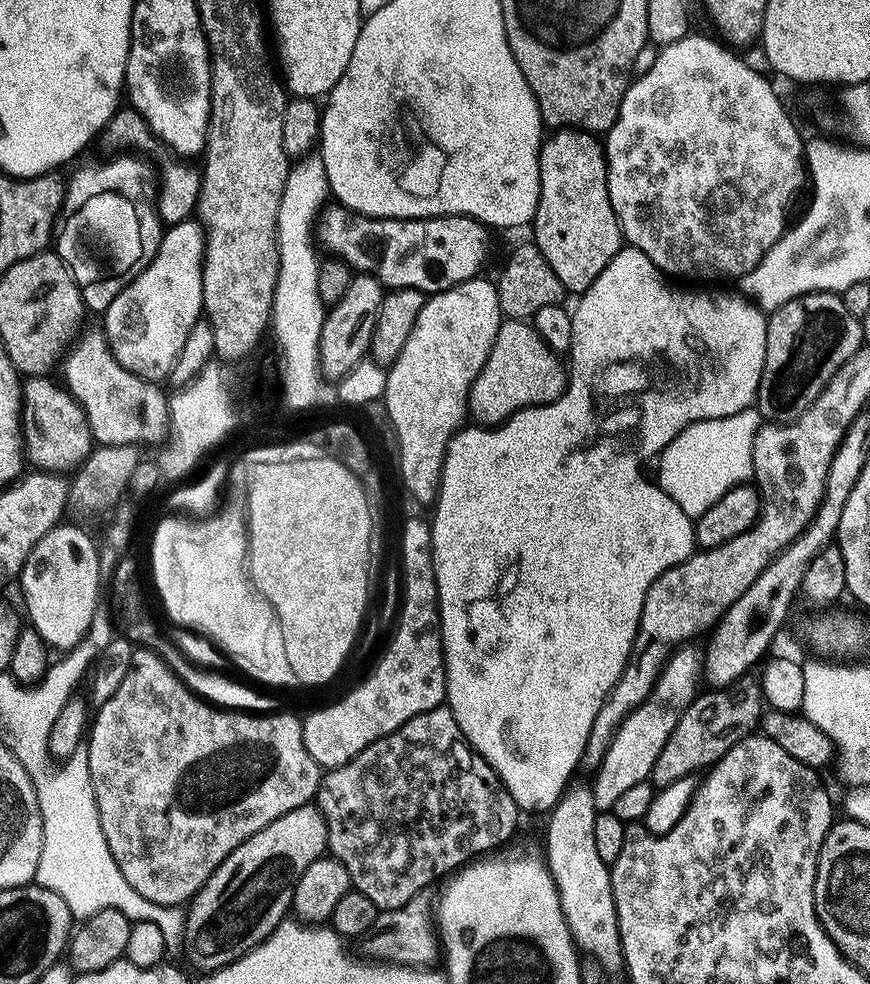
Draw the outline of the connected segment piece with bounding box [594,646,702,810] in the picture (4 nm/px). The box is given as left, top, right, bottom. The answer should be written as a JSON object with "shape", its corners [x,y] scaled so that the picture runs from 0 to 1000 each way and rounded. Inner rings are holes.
{"shape":[[[783,657],[772,664],[759,682],[759,688],[754,690],[752,701],[717,731],[709,742],[701,762],[697,762],[689,780],[683,785],[686,822],[702,823],[710,807],[748,790],[752,774],[756,774],[756,766],[761,766],[761,758],[766,758],[766,750],[775,746],[775,738],[779,738],[784,726],[807,699],[807,663],[805,659],[795,658],[800,657]]]}

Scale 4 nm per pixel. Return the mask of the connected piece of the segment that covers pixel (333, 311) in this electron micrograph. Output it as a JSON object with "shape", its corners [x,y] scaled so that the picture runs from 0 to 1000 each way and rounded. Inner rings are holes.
{"shape":[[[422,278],[406,279],[401,294],[394,300],[393,305],[376,314],[368,340],[368,377],[382,388],[390,388],[414,366],[424,361],[423,353],[430,339],[430,327],[434,327],[434,315],[441,306],[443,292],[430,280]]]}

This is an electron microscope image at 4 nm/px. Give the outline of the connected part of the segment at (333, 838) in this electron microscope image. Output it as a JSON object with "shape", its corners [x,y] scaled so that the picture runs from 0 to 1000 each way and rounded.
{"shape":[[[513,717],[490,722],[485,726],[471,730],[471,734],[467,734],[457,742],[453,742],[446,748],[434,750],[425,758],[421,758],[421,762],[413,764],[402,774],[387,780],[376,782],[368,790],[368,801],[362,807],[361,816],[368,826],[372,828],[375,835],[376,865],[383,872],[395,877],[405,893],[405,902],[421,909],[421,913],[425,913],[425,917],[430,917],[430,921],[434,921],[438,925],[467,921],[467,917],[471,917],[471,913],[492,904],[487,902],[494,901],[505,890],[514,891],[532,882],[534,878],[555,871],[567,864],[578,863],[575,861],[592,848],[593,836],[597,835],[598,829],[600,830],[599,822],[593,820],[586,803],[582,803],[582,799],[575,794],[569,783],[538,757],[538,752],[531,746],[526,734],[522,734],[522,726]]]}

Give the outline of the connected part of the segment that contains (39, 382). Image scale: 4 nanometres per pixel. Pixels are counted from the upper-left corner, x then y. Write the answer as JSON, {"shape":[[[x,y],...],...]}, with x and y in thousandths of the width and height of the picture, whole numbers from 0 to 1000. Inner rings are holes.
{"shape":[[[33,382],[26,387],[26,458],[38,477],[78,482],[90,477],[107,459],[106,434],[78,395],[57,387],[55,382]]]}

